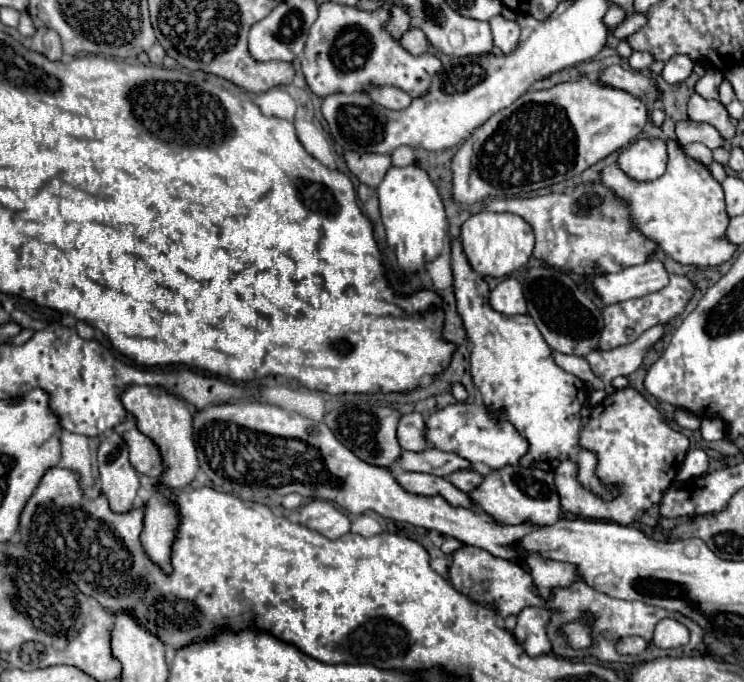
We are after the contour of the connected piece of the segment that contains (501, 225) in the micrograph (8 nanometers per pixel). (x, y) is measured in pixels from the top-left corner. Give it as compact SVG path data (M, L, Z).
M482 210L478 214L472 214L460 228L460 242L462 250L472 266L474 272L480 276L490 276L490 278L504 278L516 268L524 266L534 248L534 232L532 228L516 214L498 214L498 212L488 212Z

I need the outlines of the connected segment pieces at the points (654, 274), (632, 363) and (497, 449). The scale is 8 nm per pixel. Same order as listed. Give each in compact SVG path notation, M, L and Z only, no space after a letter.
M648 260L644 264L624 268L616 274L594 276L592 282L596 298L602 302L602 306L648 296L652 292L662 290L666 284L668 272L658 260Z
M656 324L654 328L646 330L638 340L634 340L632 344L626 344L626 346L618 346L610 352L590 352L586 354L584 358L588 360L592 372L604 382L604 384L610 384L616 376L628 376L632 374L634 370L640 368L648 348L660 340L664 336L664 324Z
M456 402L444 410L432 414L426 424L426 440L446 452L458 452L458 456L470 460L472 464L482 462L492 470L504 466L518 466L520 458L528 452L528 440L518 434L518 430L508 422L494 418L484 404Z

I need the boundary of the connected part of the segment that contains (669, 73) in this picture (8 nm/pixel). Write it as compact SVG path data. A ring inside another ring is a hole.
M672 56L662 70L662 76L668 84L680 84L684 82L694 68L694 60L690 60L688 56Z

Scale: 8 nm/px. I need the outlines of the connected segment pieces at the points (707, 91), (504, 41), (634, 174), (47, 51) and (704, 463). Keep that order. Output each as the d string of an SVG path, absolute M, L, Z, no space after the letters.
M710 68L710 70L706 70L704 76L698 78L694 90L702 98L718 98L718 86L722 84L722 80L724 80L724 76L716 68Z
M500 14L490 18L490 30L492 30L492 38L494 38L494 46L500 48L504 54L510 54L516 50L518 40L520 40L520 26L512 20L502 18Z
M640 138L622 150L618 164L634 180L656 180L666 170L666 142L660 138Z
M38 28L36 34L32 36L32 46L30 48L34 52L44 54L48 60L60 60L60 56L62 56L60 36L50 28Z
M688 450L686 460L678 472L678 476L674 478L676 482L686 482L690 478L698 478L706 472L708 468L708 456L704 450Z

